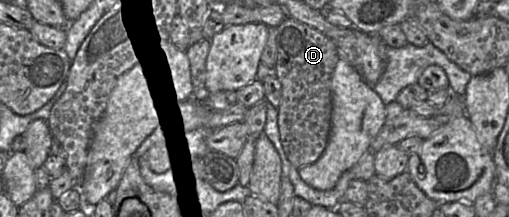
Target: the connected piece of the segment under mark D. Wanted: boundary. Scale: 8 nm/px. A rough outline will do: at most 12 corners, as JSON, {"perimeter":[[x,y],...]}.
{"perimeter":[[289,17],[276,30],[278,128],[299,169],[327,146],[335,41]]}

